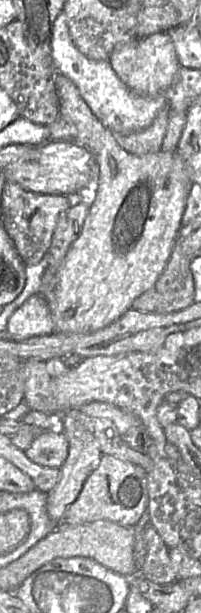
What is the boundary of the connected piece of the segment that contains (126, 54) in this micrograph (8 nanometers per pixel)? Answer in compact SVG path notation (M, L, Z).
M167 32L120 43L112 51L109 61L117 76L129 89L145 96L154 96L166 91L181 67L175 45Z

